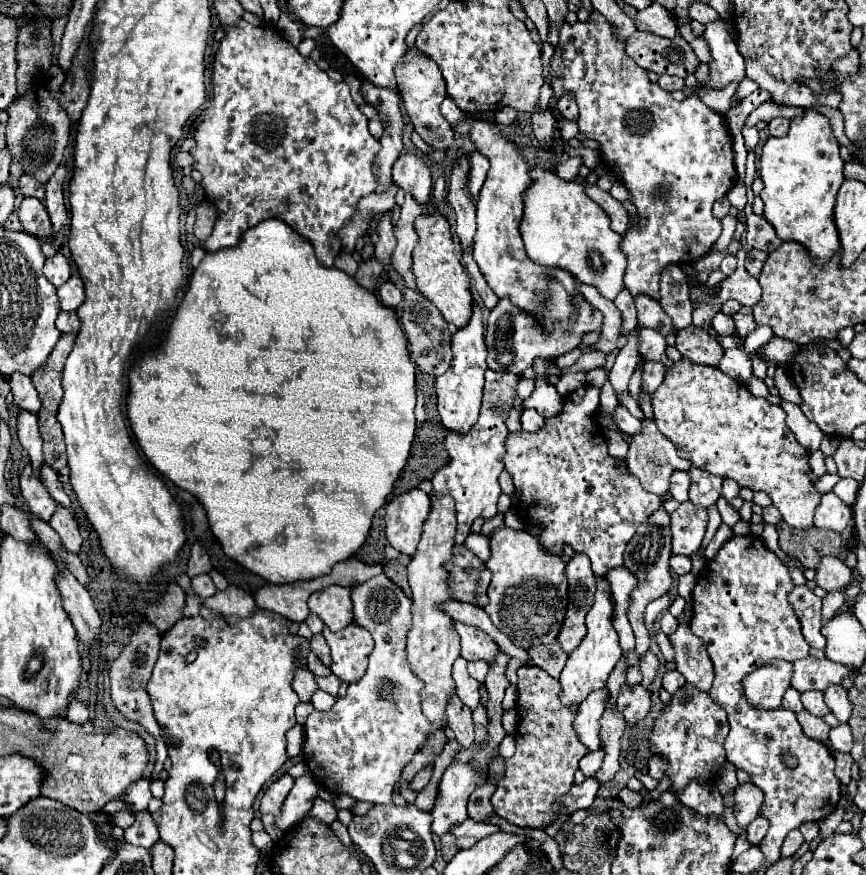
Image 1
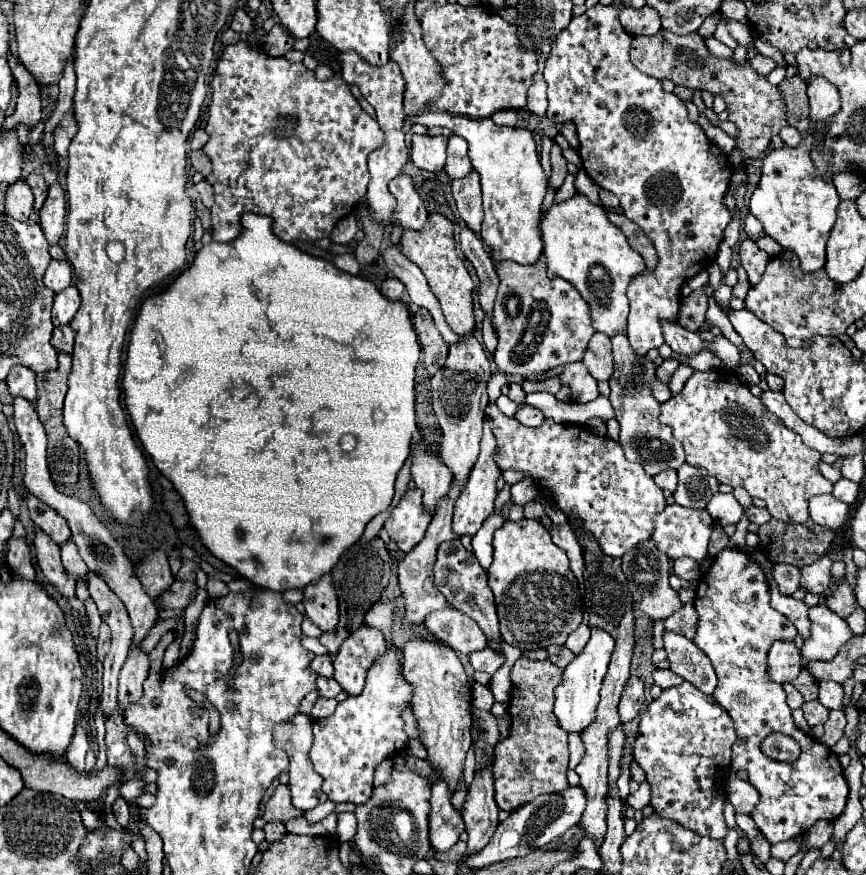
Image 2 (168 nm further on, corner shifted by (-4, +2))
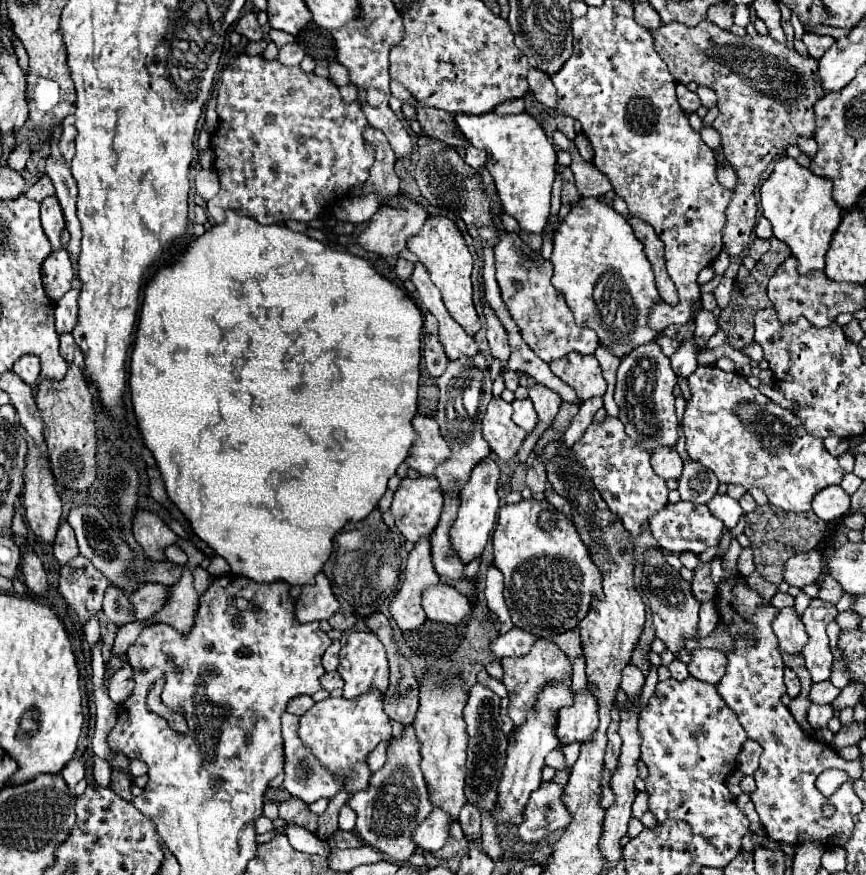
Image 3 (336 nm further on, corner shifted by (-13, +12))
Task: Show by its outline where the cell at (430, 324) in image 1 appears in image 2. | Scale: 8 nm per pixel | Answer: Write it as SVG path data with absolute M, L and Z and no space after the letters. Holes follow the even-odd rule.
M419 308L413 314L413 328L415 328L419 344L421 344L423 364L427 368L429 376L433 376L439 368L443 368L449 346L445 344L445 340L441 340L441 334L437 332L437 326L433 324L433 318L429 316L429 312L425 312L425 308Z

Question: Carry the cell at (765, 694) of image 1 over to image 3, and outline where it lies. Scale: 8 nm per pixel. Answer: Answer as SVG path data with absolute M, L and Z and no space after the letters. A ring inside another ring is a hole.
M782 608L772 622L772 630L778 638L780 650L786 654L800 654L802 646L808 642L808 634L794 608Z

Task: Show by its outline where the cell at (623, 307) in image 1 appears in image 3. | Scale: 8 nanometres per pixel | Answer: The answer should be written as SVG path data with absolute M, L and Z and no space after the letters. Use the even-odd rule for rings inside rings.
M656 342L638 346L620 362L614 392L614 400L620 408L618 418L626 426L626 434L632 440L640 442L648 452L652 452L658 446L676 446L678 422L672 394L676 384L678 380L670 368L670 360L660 352L660 346Z

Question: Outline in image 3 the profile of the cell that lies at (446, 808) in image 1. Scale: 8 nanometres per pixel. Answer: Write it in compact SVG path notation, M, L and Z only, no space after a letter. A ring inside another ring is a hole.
M434 808L426 816L422 826L418 826L418 830L414 830L414 844L422 852L440 850L444 846L444 842L448 840L448 836L450 836L450 832L448 832L450 826L452 826L450 816L444 810Z

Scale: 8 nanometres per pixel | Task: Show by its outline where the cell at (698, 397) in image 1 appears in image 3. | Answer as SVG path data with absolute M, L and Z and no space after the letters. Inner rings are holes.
M698 366L698 370L688 378L692 398L684 414L684 434L686 434L686 452L692 460L700 462L712 470L722 484L738 484L746 490L760 488L768 496L768 502L786 510L786 512L808 512L810 502L816 492L826 486L840 484L844 470L838 460L830 456L822 444L822 438L806 432L802 422L770 398L760 394L758 388L752 388L744 376L736 372L722 372L716 366Z

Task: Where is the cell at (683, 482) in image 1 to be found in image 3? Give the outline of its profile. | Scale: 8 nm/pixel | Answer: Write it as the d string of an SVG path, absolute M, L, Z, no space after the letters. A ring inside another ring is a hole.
M666 448L654 450L650 454L650 462L654 466L654 472L664 480L668 480L668 478L678 480L680 474L682 474L682 468L684 468L682 458L678 456L678 452L676 450L666 450Z

